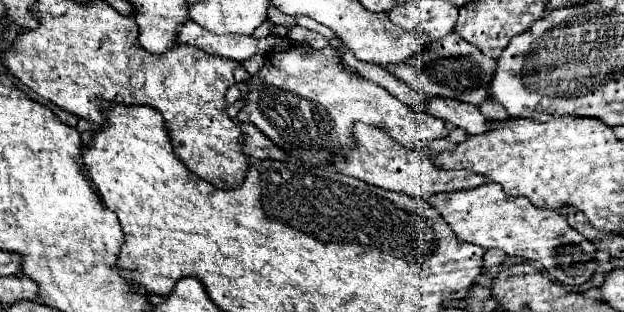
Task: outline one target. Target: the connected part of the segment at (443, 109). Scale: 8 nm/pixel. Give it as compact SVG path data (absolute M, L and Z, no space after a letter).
M429 96L427 112L451 122L453 126L467 130L469 134L479 134L479 132L485 132L489 128L489 120L479 112L477 106L457 102L457 100L451 100L451 98Z

